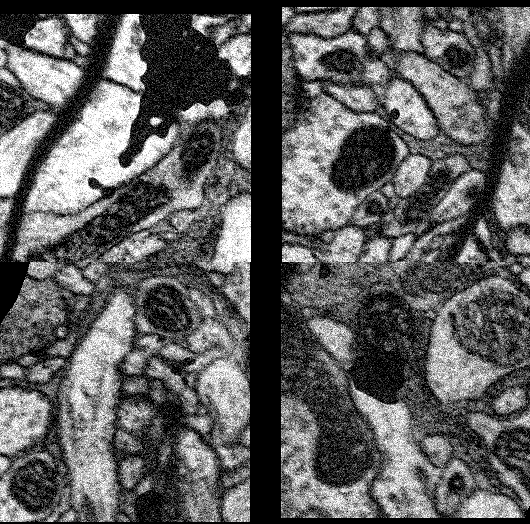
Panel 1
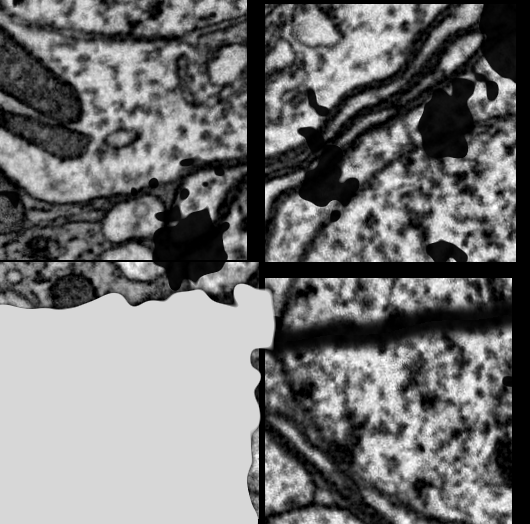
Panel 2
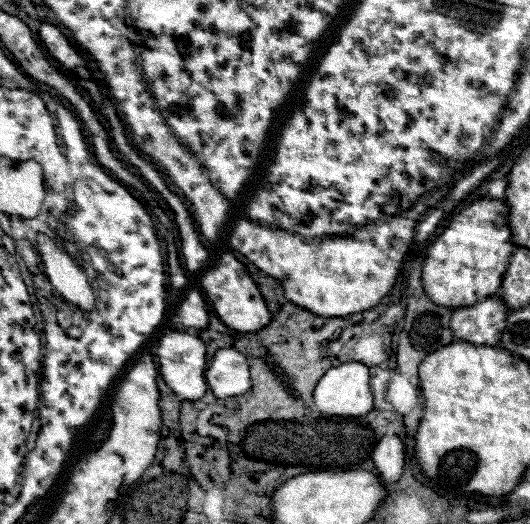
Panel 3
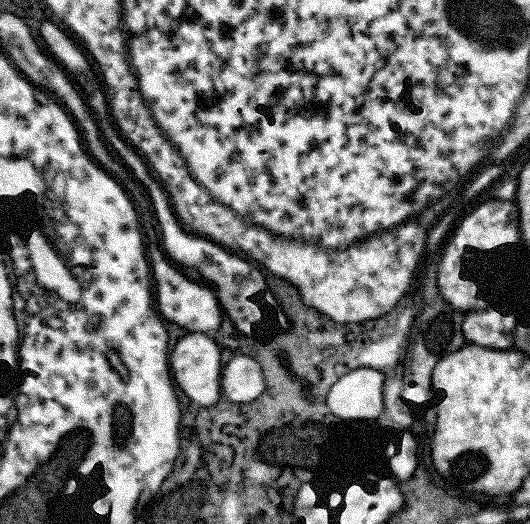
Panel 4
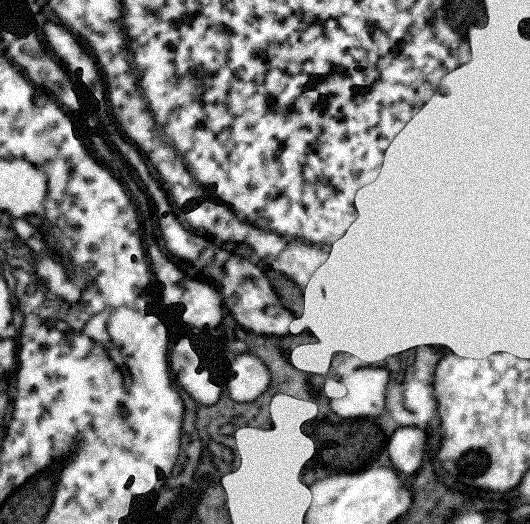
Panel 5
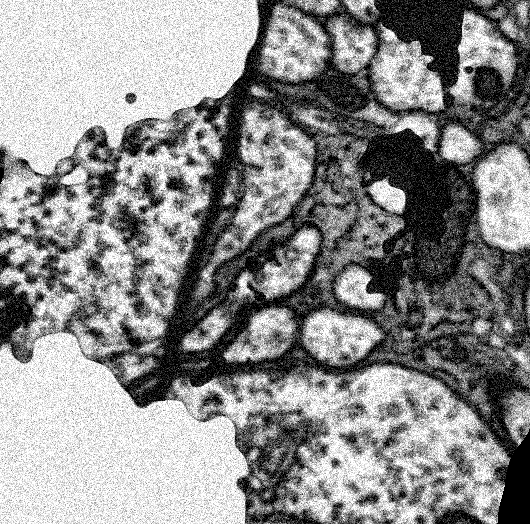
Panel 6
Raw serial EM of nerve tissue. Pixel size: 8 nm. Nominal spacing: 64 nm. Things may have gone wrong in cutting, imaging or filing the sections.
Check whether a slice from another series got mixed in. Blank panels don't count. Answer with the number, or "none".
1

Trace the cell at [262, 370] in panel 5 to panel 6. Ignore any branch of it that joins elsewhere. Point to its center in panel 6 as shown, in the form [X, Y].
[357, 288]

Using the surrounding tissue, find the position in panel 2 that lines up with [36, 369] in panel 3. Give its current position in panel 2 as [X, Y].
[141, 30]

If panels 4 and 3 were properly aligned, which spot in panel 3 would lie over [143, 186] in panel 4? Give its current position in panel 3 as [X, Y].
[163, 198]

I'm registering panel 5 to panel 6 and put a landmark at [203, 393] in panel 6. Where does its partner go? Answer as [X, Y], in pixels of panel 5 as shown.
[124, 241]

